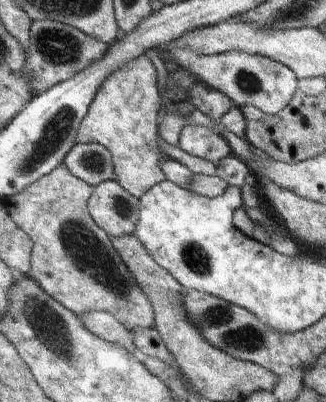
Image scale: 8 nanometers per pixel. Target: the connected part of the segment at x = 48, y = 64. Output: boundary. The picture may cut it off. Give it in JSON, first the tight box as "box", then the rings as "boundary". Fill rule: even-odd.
{"box":[21,19,109,94],"boundary":[[[42,19],[30,23],[30,46],[28,50],[26,69],[21,75],[33,75],[29,80],[29,88],[34,94],[47,91],[54,85],[74,78],[79,72],[96,61],[100,61],[109,52],[109,44],[87,35],[72,25],[58,21]]]}

